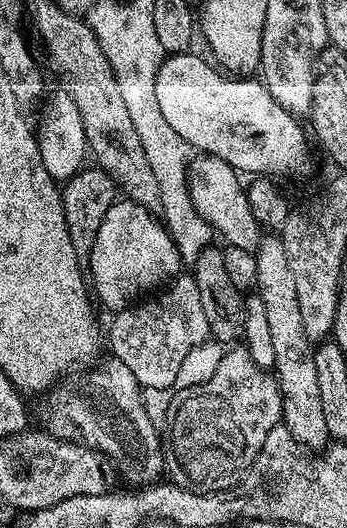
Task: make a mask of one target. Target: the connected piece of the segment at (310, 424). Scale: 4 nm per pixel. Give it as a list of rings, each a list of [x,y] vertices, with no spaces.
[[[267,233],[257,244],[256,288],[264,309],[273,339],[275,364],[273,366],[282,397],[283,426],[292,433],[300,444],[312,451],[322,450],[330,440],[327,421],[324,420],[323,405],[319,394],[319,381],[316,379],[314,350],[310,336],[305,331],[299,301],[296,296],[295,277],[292,276],[280,236]]]

